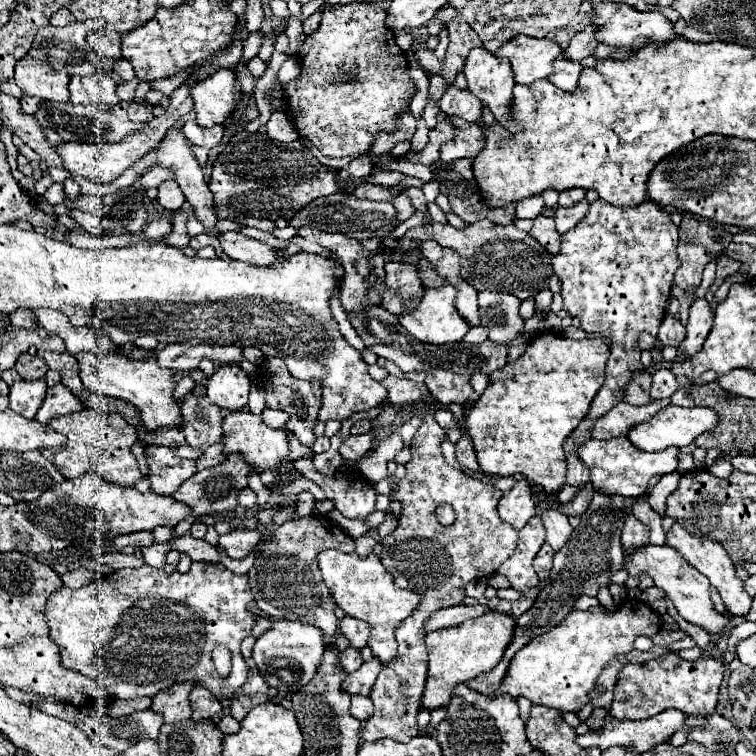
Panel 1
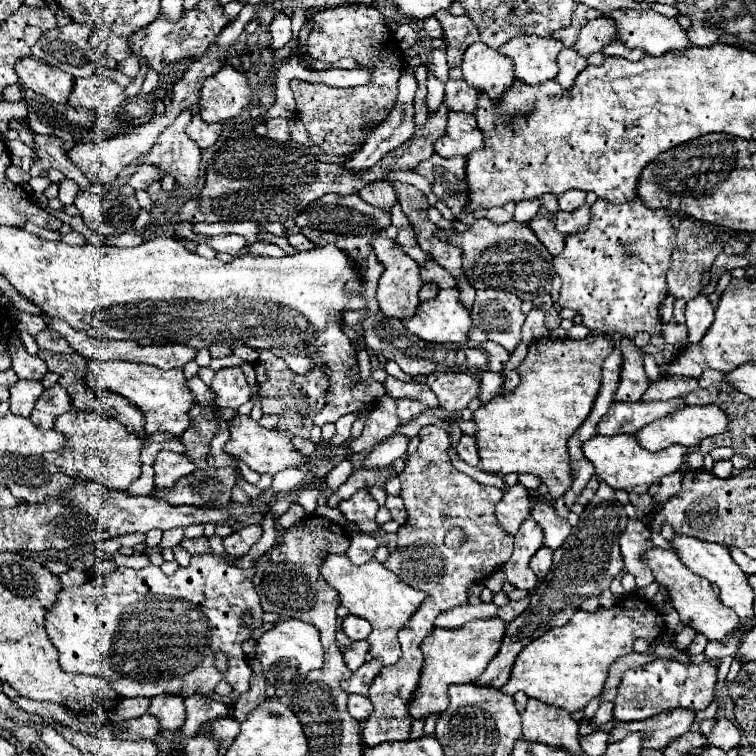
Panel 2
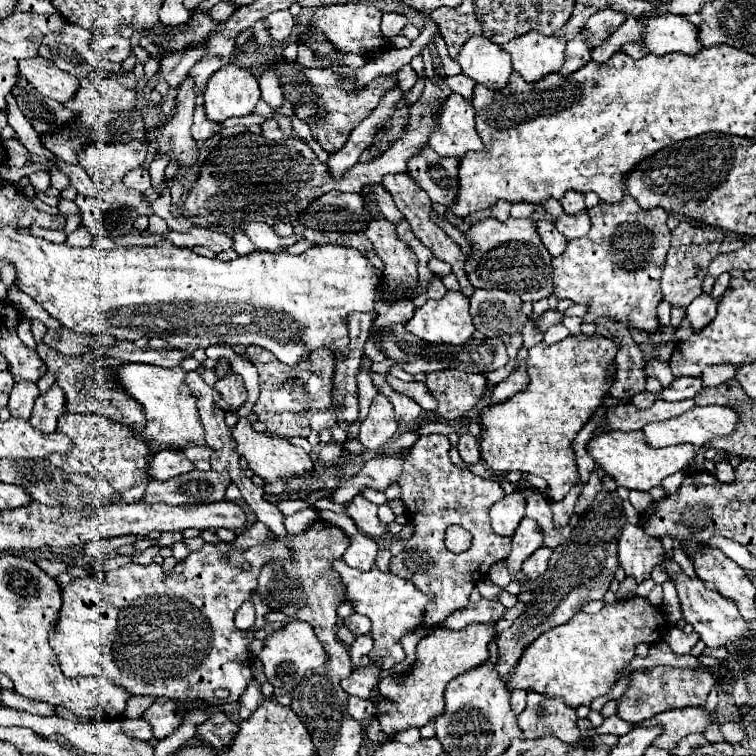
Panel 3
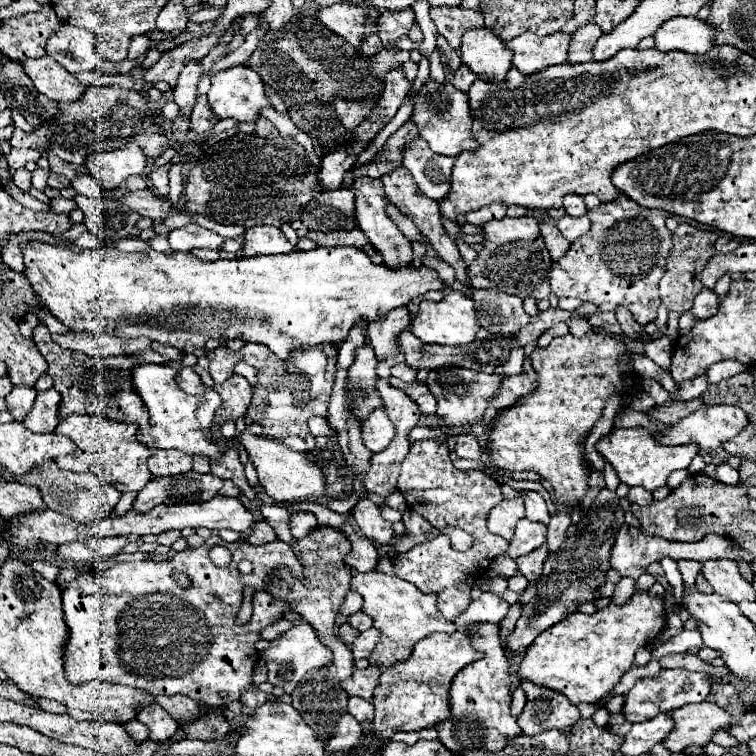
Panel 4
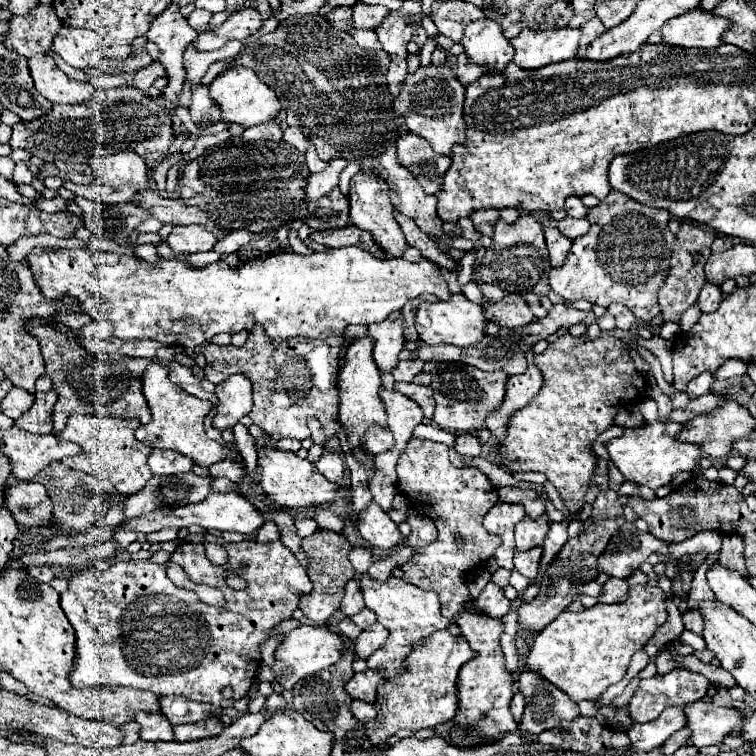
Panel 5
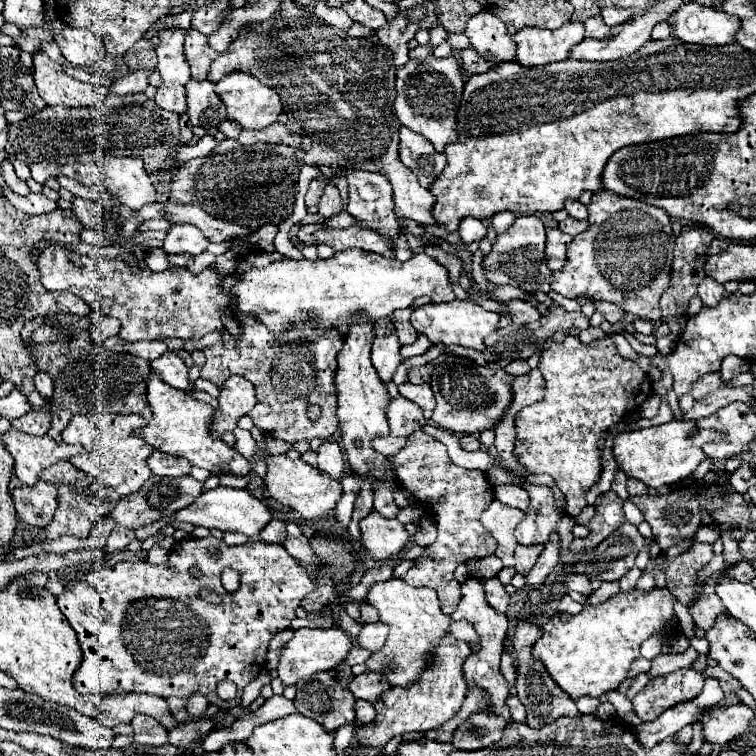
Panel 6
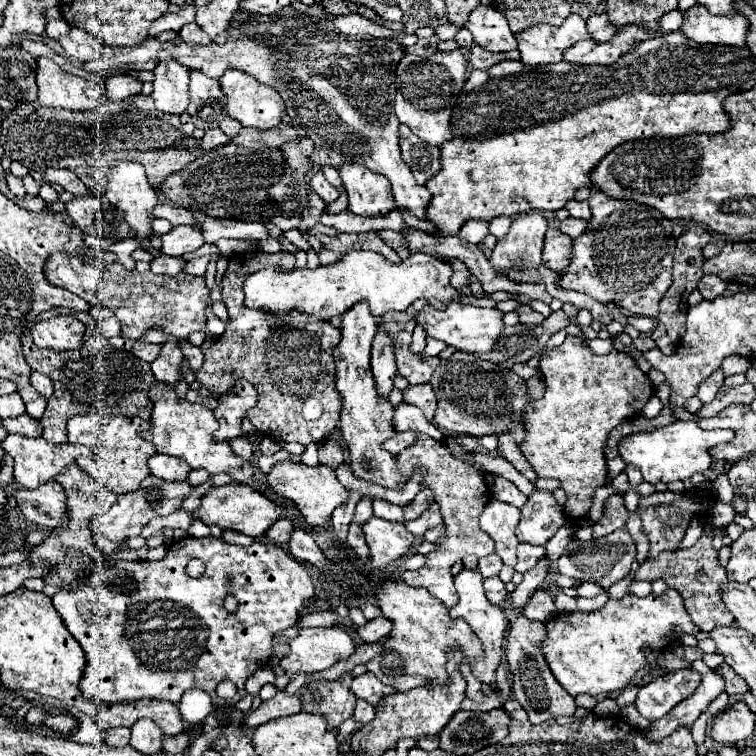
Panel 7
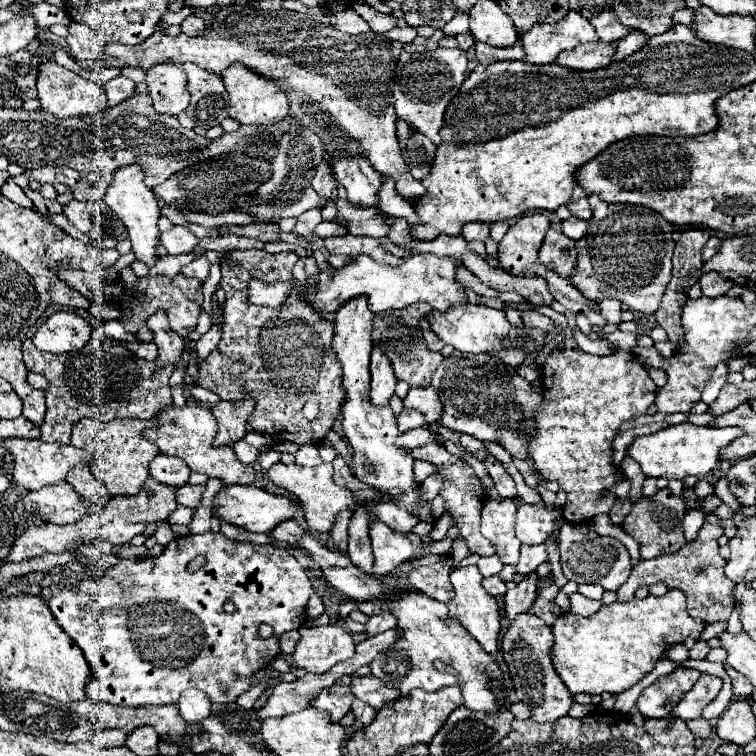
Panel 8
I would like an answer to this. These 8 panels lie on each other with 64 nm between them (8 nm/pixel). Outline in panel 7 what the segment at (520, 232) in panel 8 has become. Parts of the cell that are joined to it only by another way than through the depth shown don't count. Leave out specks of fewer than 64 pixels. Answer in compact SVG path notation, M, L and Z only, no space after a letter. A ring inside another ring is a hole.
M530 212L530 214L522 214L518 216L508 234L504 238L500 238L496 242L496 248L492 250L492 266L496 272L502 272L506 274L510 280L514 282L544 282L548 292L554 296L554 298L560 298L562 302L566 300L572 300L572 292L564 292L556 286L556 278L558 274L554 270L548 270L544 264L542 264L542 248L544 248L544 234L546 234L546 218L540 216L538 212Z

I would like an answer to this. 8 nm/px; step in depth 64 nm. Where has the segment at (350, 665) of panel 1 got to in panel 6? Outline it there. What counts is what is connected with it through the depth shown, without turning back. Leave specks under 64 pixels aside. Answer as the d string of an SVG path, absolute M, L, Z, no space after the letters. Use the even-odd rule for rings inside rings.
M374 622L374 624L366 624L362 626L362 632L358 636L358 646L370 652L376 652L384 646L388 636L388 628L382 622Z

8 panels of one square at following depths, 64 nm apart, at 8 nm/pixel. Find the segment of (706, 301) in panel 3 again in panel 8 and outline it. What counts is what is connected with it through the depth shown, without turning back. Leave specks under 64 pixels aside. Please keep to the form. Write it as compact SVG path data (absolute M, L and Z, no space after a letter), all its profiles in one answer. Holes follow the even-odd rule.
M708 272L700 278L700 288L702 288L702 294L708 296L708 298L716 298L716 296L724 296L728 294L728 290L732 288L734 284L726 278L722 278L718 272Z

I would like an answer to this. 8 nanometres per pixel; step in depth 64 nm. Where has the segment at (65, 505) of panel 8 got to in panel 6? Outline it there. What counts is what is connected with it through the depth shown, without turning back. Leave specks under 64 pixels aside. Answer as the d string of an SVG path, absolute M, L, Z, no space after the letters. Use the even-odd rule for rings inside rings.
M38 482L34 486L18 486L12 492L12 500L16 506L16 516L38 528L46 528L56 512L56 488L46 482Z

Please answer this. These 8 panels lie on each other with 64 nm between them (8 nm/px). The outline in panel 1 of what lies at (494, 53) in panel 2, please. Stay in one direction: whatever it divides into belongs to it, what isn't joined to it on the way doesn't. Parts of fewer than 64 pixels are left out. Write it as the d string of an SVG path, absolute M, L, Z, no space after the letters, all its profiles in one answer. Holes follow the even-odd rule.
M474 48L466 60L466 66L464 66L464 76L468 80L468 90L482 102L484 108L488 108L494 118L508 130L508 132L520 132L522 126L518 126L514 122L514 114L512 114L512 102L514 102L514 96L512 96L512 88L514 88L514 78L512 78L512 68L510 68L510 62L506 58L498 58L494 54L490 54L488 50L484 48Z

